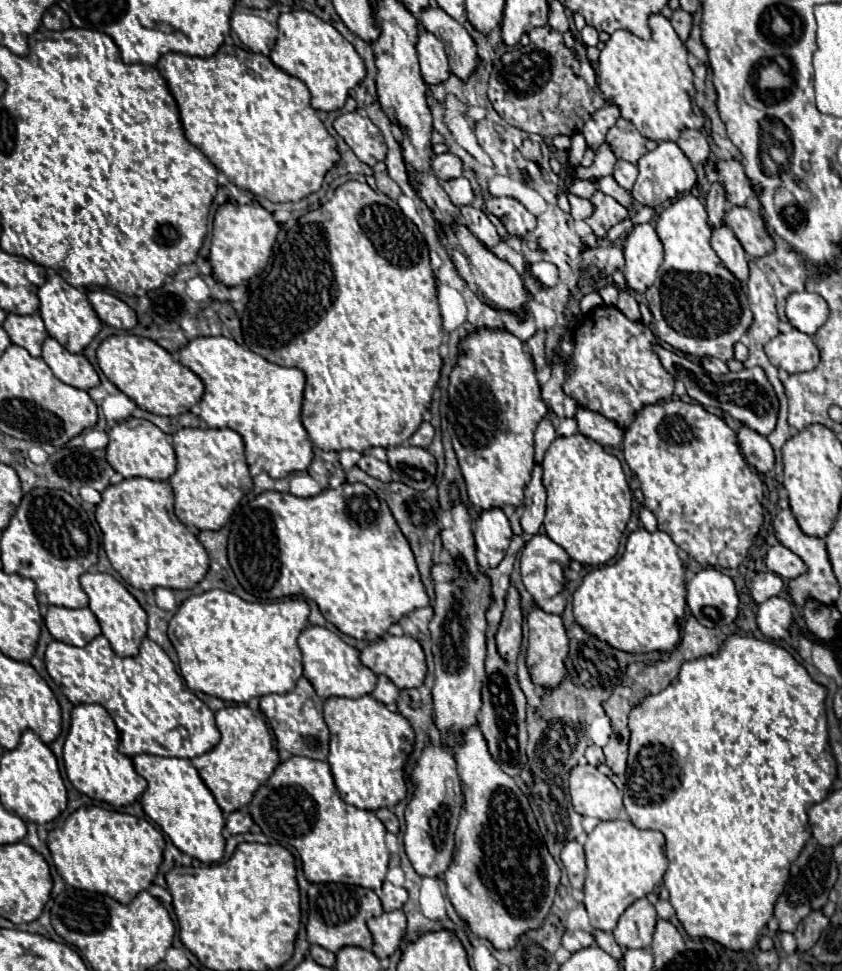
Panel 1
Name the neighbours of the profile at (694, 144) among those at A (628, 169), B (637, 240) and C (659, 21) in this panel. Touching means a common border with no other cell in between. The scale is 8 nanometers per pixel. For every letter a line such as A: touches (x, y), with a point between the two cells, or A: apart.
A: apart
B: apart
C: touches (688, 129)

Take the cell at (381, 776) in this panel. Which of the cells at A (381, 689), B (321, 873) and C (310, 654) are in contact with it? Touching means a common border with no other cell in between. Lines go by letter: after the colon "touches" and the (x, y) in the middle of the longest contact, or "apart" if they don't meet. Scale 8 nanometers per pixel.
A: touches (381, 702)
B: touches (339, 793)
C: touches (347, 697)

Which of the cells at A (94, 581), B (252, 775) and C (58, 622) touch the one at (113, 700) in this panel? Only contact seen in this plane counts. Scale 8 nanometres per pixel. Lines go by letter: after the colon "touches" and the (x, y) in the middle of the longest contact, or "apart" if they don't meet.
A: touches (120, 655)
B: touches (216, 743)
C: touches (76, 645)

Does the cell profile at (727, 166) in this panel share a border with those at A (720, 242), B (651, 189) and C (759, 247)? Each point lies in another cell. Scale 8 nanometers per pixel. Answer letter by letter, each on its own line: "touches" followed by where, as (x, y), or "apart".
A: apart
B: apart
C: touches (738, 205)

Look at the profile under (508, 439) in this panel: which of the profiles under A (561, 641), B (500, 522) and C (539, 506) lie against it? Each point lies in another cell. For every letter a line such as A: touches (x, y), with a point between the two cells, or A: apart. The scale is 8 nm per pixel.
A: apart
B: touches (489, 508)
C: touches (526, 485)

